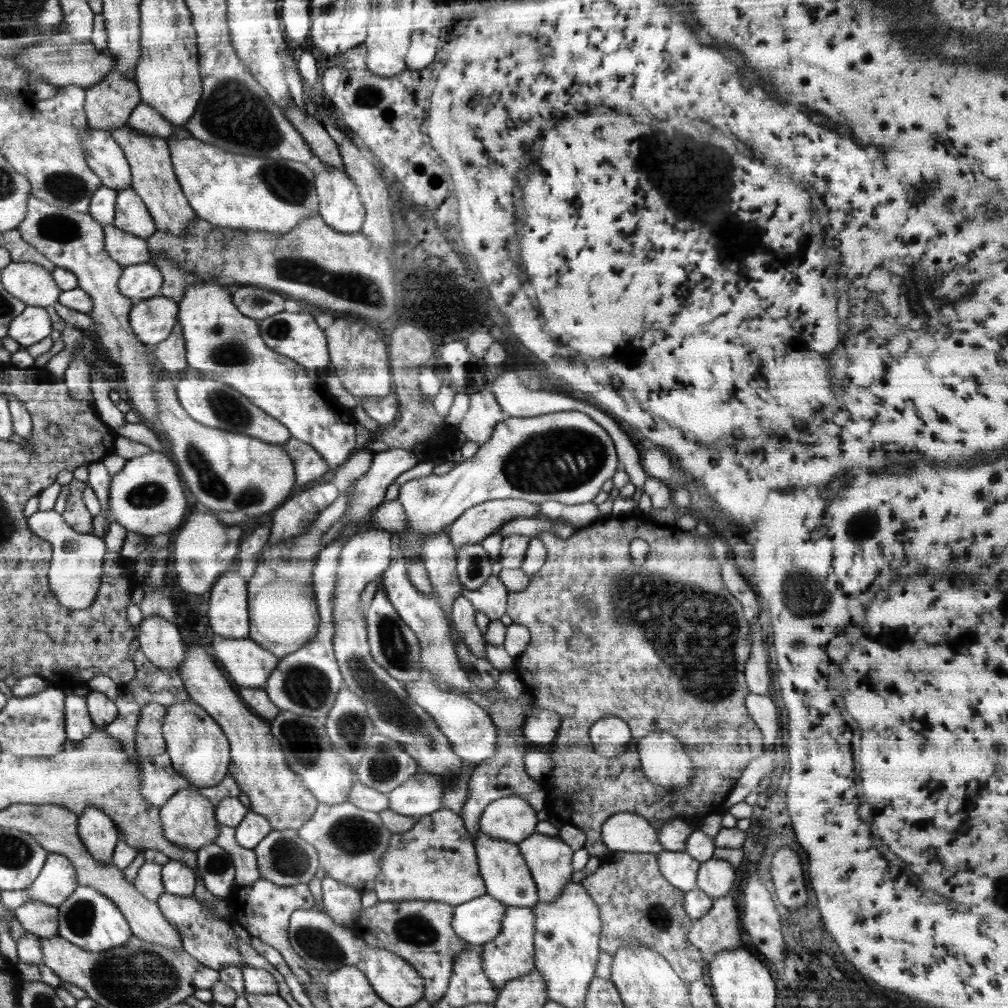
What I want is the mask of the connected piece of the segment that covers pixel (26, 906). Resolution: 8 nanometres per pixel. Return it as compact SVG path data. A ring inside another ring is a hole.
M30 899L13 912L20 924L38 938L50 938L60 932L60 912L57 906Z

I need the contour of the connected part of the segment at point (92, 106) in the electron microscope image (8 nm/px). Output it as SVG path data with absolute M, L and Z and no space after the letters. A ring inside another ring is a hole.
M115 70L98 85L88 88L85 111L88 123L96 130L118 130L127 126L132 110L141 103L139 88Z

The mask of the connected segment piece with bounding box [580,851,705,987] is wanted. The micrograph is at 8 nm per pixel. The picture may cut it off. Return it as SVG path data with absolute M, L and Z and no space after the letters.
M611 851L599 868L580 883L600 912L602 953L612 957L626 945L648 945L670 963L688 987L690 982L704 978L705 961L700 950L688 940L692 920L683 908L685 892L666 881L658 869L656 853Z

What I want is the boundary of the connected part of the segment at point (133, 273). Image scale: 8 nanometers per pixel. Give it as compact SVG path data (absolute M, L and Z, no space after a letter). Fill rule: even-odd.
M147 262L124 268L118 291L138 304L160 296L162 286L163 275L154 264Z

